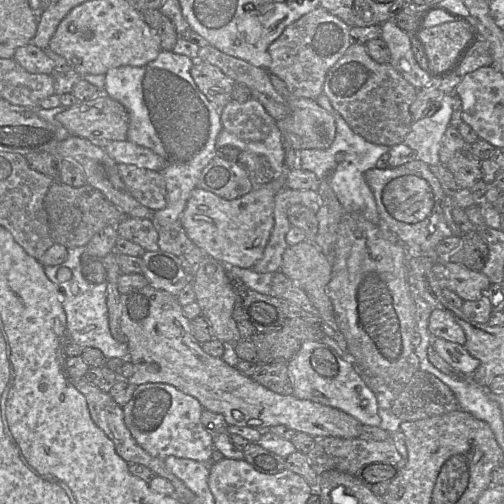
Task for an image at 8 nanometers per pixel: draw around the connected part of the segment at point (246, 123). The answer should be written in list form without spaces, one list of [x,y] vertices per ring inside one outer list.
[[[232,99],[219,110],[223,128],[243,141],[262,141],[276,126],[276,120],[257,99],[245,103]]]

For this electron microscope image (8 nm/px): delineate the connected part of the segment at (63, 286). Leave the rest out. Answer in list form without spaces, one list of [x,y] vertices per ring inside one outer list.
[[[62,264],[55,266],[45,266],[43,268],[47,278],[51,278],[52,282],[59,286],[62,307],[66,314],[67,335],[81,347],[98,348],[107,359],[120,358],[128,359],[129,349],[127,344],[123,344],[115,340],[109,329],[108,308],[107,308],[107,281],[94,284],[86,280],[80,272],[73,272],[72,278],[66,282],[60,282],[56,273]]]

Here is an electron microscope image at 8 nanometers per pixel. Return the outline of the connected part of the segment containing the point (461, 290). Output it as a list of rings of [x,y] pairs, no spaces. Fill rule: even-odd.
[[[445,258],[445,287],[464,301],[480,300],[490,285],[490,279],[482,271],[470,270]]]

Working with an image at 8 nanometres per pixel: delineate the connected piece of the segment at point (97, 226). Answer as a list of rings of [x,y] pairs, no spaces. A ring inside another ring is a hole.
[[[54,180],[50,185],[44,197],[44,208],[51,239],[67,249],[86,246],[91,238],[103,228],[117,227],[125,217],[128,217],[91,185],[86,183],[76,188],[59,180]]]

